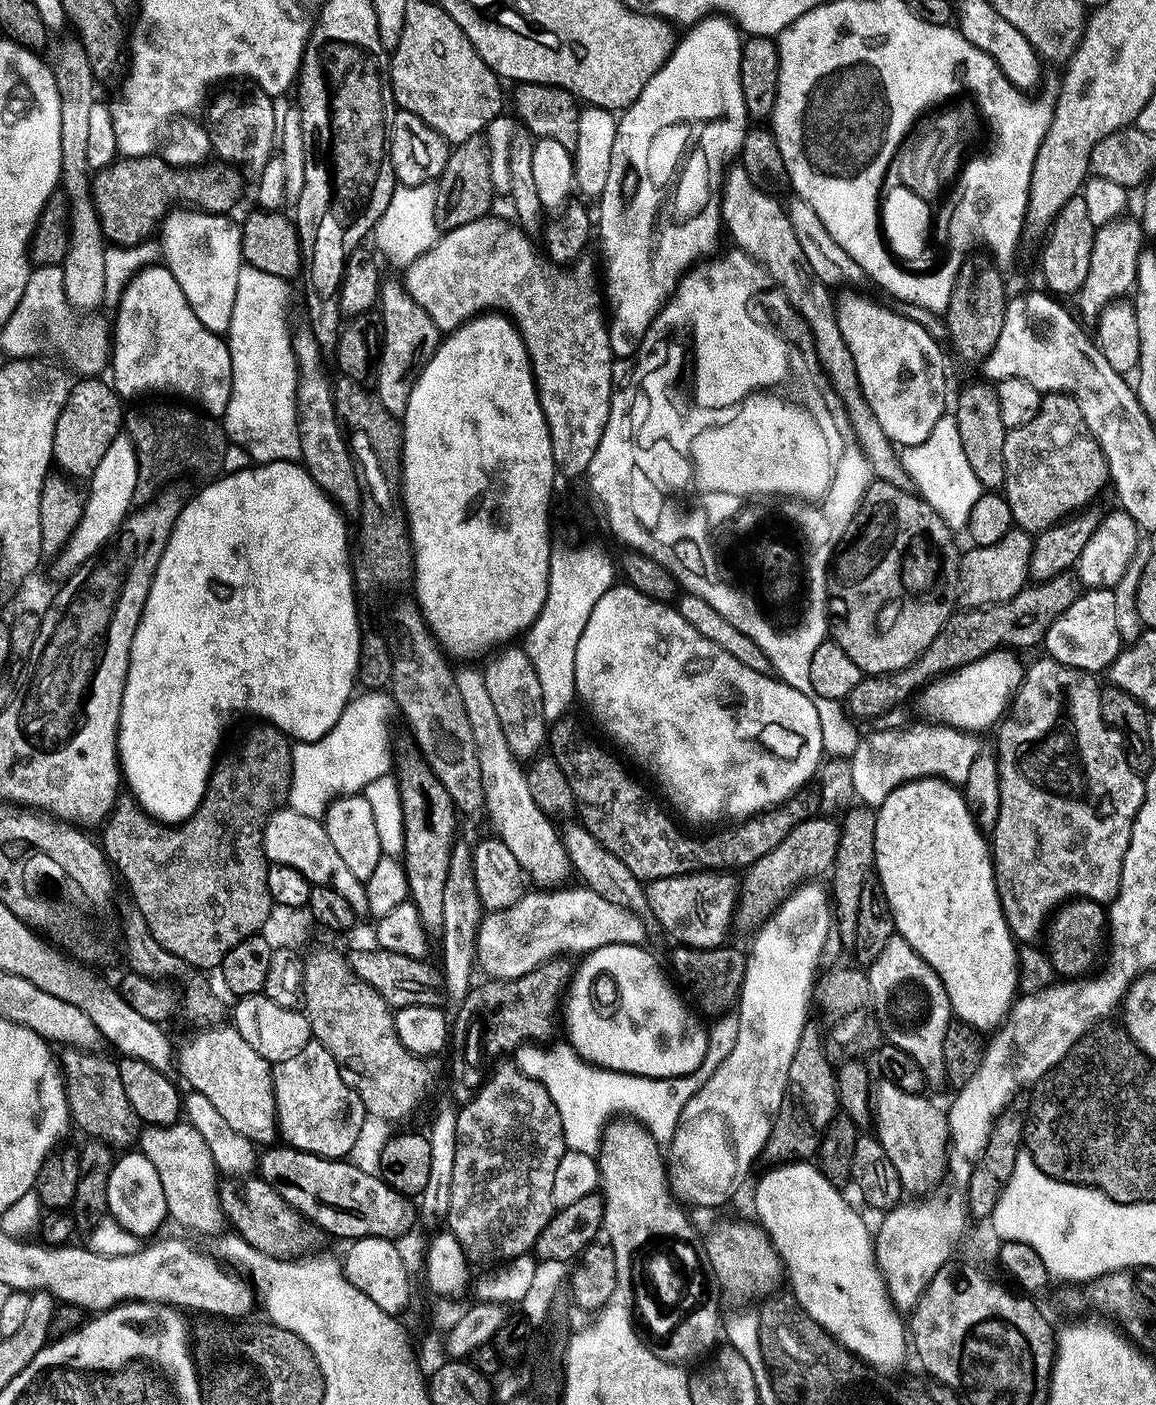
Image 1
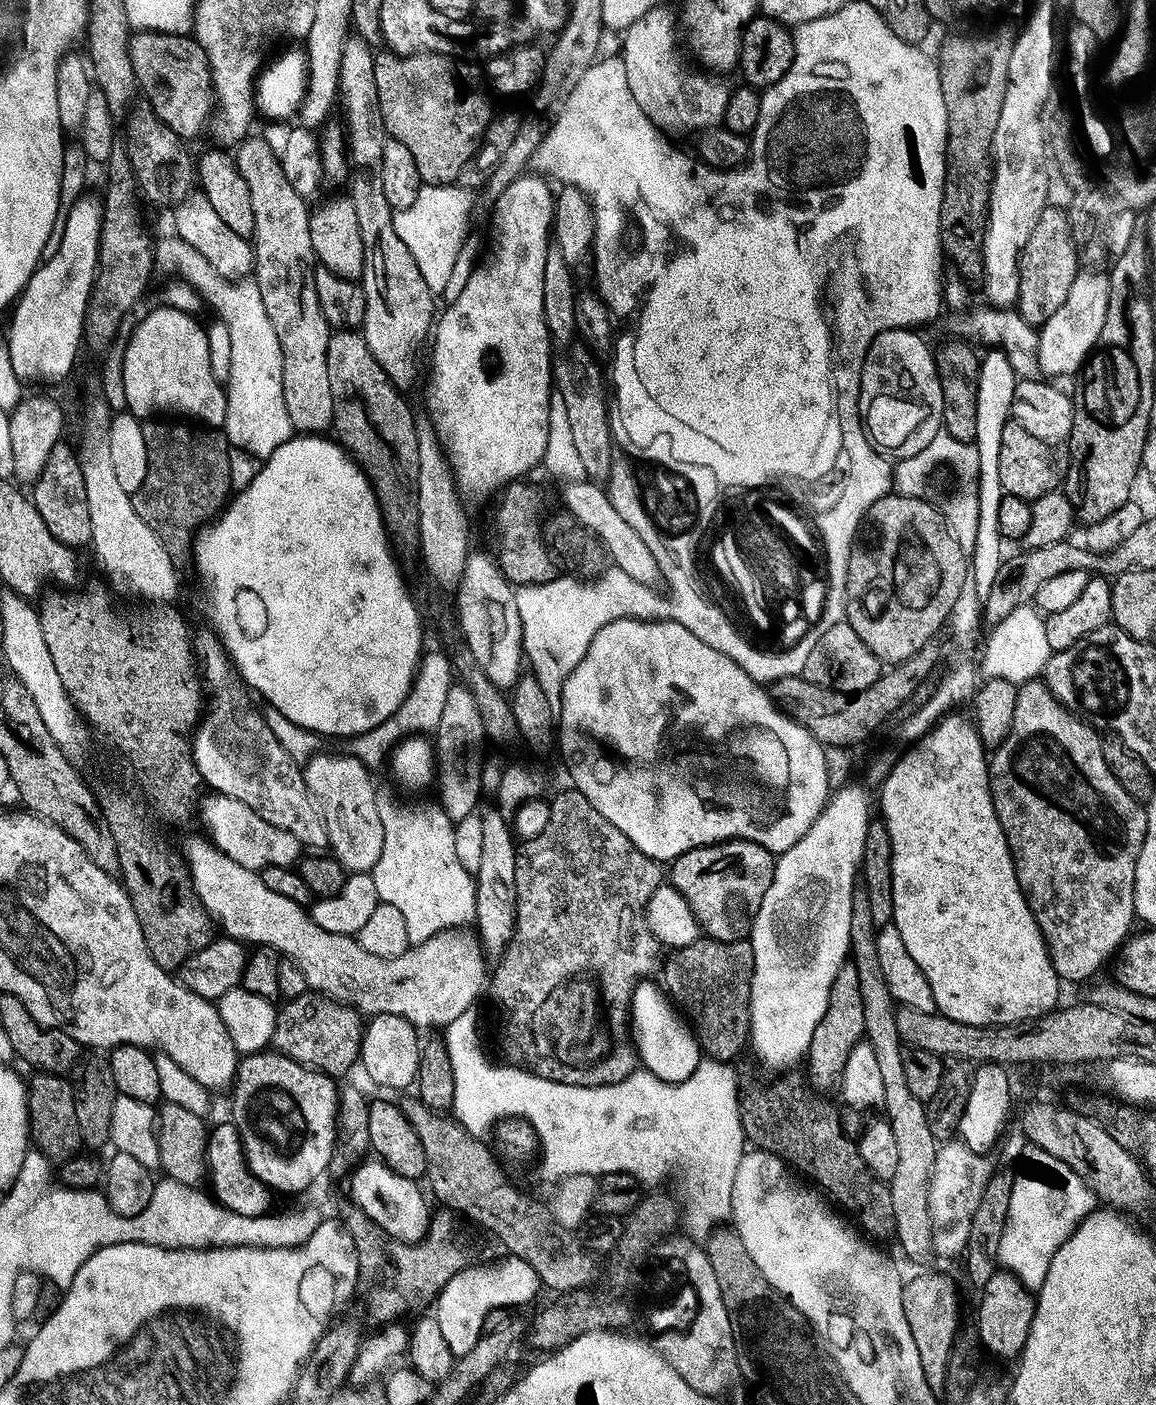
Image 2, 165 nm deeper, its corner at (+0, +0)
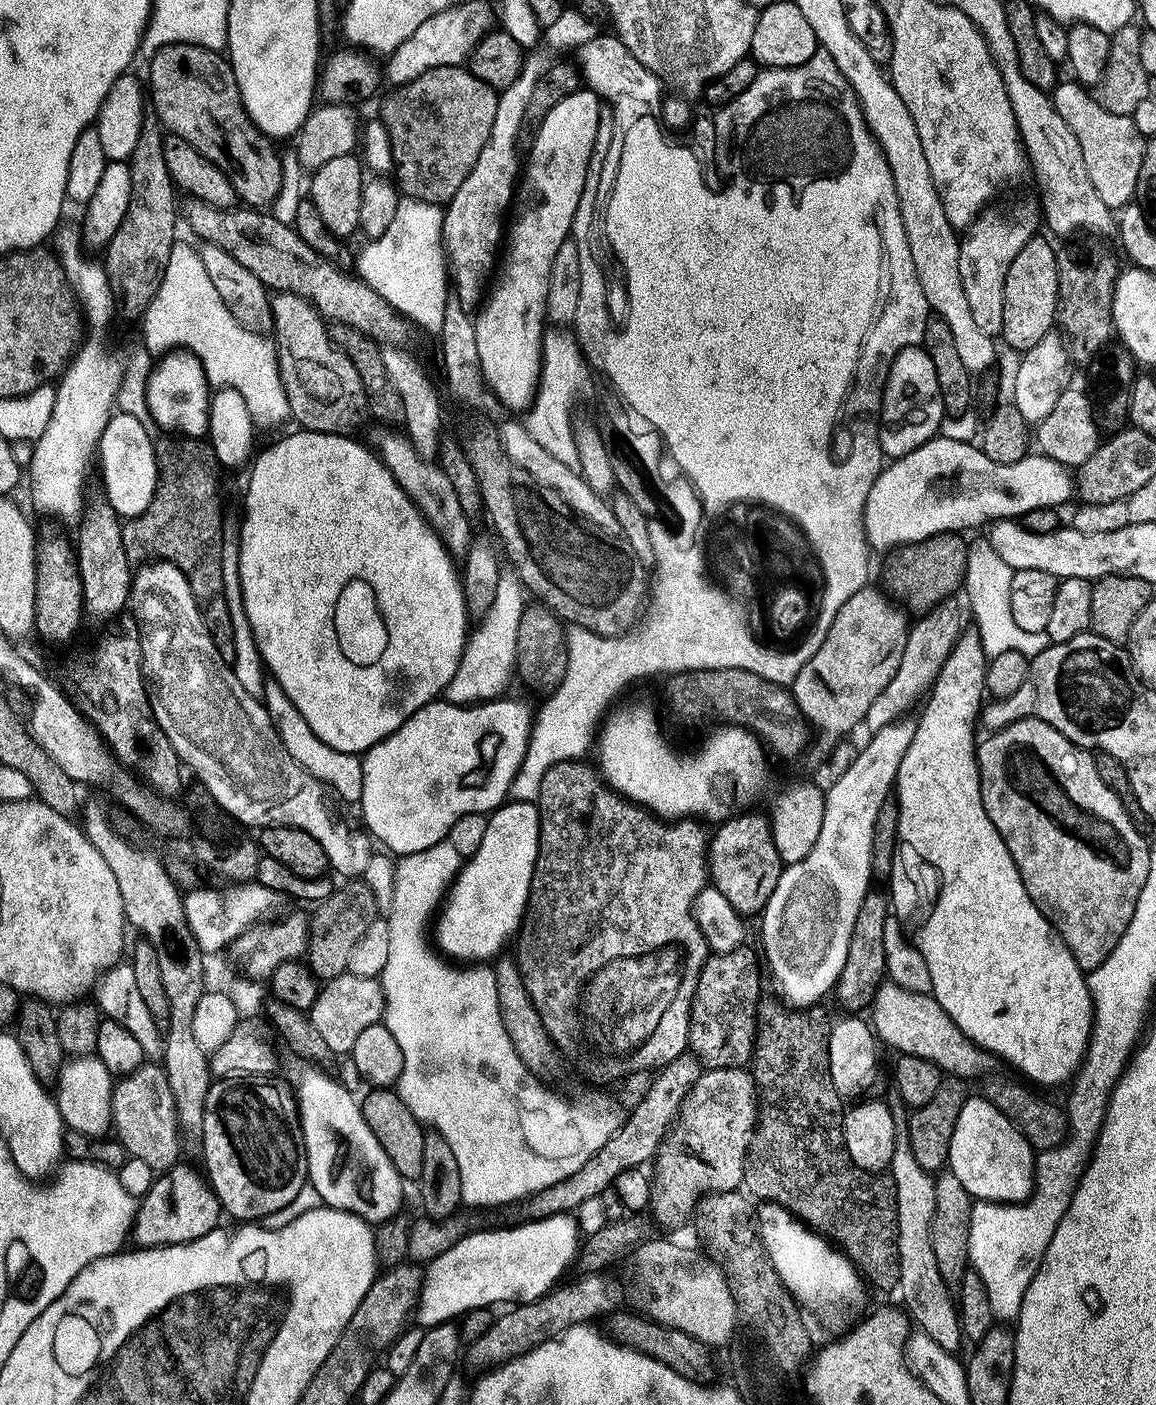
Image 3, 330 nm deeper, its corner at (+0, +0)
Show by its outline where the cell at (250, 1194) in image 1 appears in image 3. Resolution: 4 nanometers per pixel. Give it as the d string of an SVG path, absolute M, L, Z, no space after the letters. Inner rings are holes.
M146 1062L129 1076L121 1076L115 1081L112 1089L112 1128L115 1139L120 1141L125 1153L133 1160L146 1162L146 1166L150 1166L153 1173L167 1172L181 1159L182 1141L180 1123L174 1106L174 1094L170 1094L170 1082L159 1063Z

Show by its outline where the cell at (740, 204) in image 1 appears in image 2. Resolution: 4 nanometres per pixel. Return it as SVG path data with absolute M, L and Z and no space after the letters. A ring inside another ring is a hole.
M663 6L649 8L626 29L623 36L622 55L629 74L629 88L653 123L668 130L673 128L676 132L684 132L687 128L707 129L723 121L729 85L715 80L720 78L707 71L695 72L688 68L683 54L680 53L680 32L676 29L676 16L670 9ZM643 76L644 92L641 92L640 79Z

